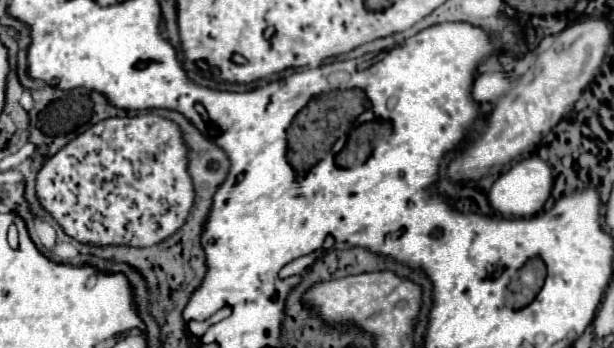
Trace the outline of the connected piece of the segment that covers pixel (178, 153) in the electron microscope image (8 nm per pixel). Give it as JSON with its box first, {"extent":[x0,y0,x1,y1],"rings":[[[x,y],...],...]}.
{"extent":[36,113,194,247],"rings":[[[152,113],[100,121],[42,165],[36,175],[36,197],[62,231],[78,243],[152,247],[176,233],[188,217],[190,205],[194,205],[194,185],[190,185],[190,175],[186,173],[182,131],[172,121]]]}

